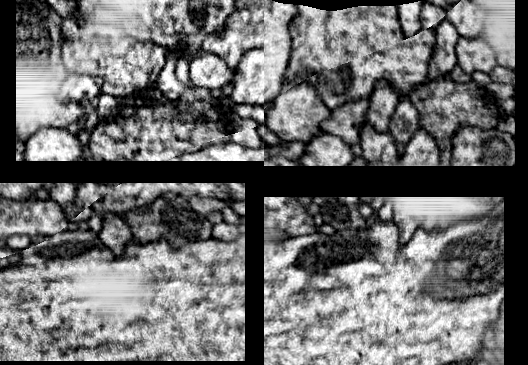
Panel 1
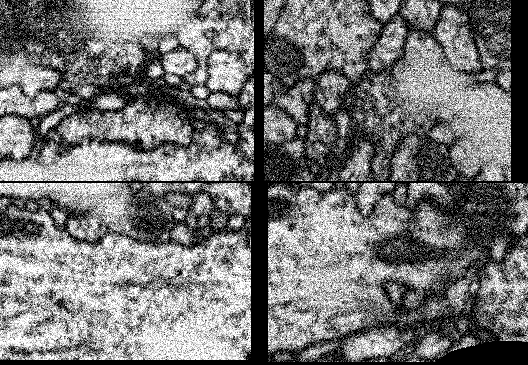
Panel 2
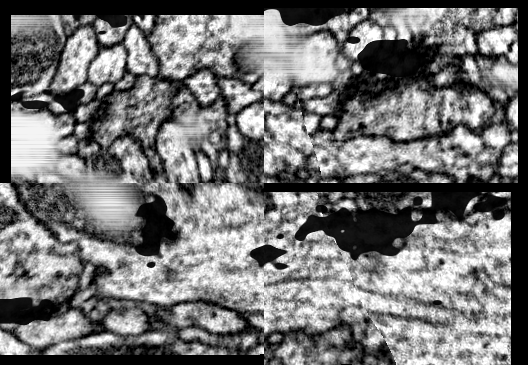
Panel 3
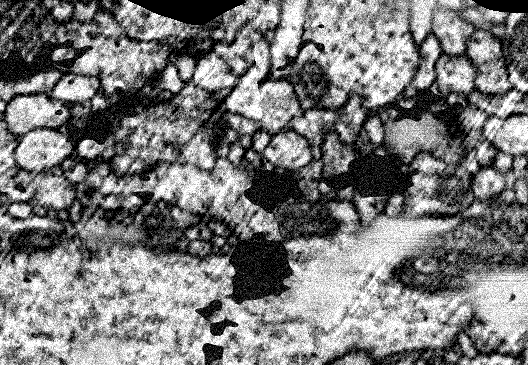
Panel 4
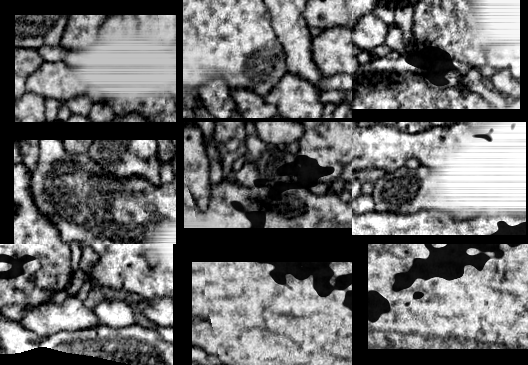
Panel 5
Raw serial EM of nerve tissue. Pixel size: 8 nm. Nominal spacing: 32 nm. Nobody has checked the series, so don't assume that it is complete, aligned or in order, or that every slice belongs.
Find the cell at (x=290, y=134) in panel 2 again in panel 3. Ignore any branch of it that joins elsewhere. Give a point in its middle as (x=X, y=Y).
(x=256, y=121)

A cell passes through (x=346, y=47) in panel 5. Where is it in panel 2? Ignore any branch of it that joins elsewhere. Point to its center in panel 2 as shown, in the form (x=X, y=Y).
(x=228, y=72)

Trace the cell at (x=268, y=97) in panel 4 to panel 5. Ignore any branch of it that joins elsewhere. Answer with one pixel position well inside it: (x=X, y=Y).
(x=295, y=100)

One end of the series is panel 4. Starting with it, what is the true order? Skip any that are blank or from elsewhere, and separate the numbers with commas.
4, 1, 3, 5, 2

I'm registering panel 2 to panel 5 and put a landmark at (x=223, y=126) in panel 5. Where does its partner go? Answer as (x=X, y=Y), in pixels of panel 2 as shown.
(x=329, y=130)

